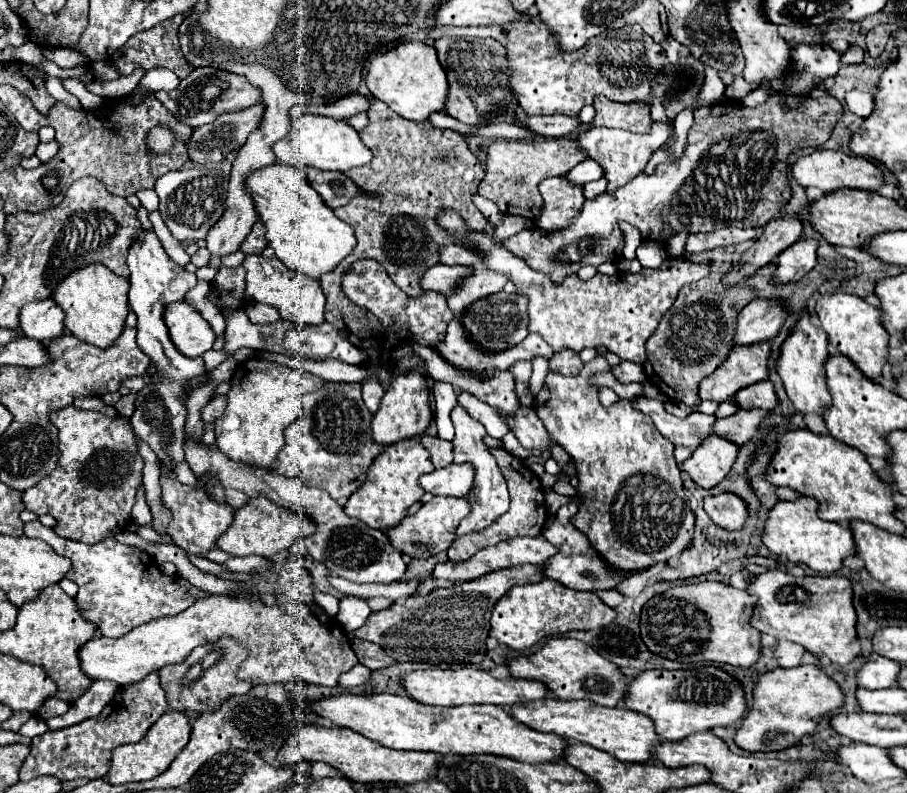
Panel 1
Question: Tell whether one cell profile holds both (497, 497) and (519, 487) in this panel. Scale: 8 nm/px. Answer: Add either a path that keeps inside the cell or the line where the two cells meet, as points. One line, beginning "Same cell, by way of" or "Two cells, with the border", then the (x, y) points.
Two cells, with the border (455, 538), (483, 531), (492, 525), (498, 517), (508, 512), (510, 504), (509, 489), (491, 449)

